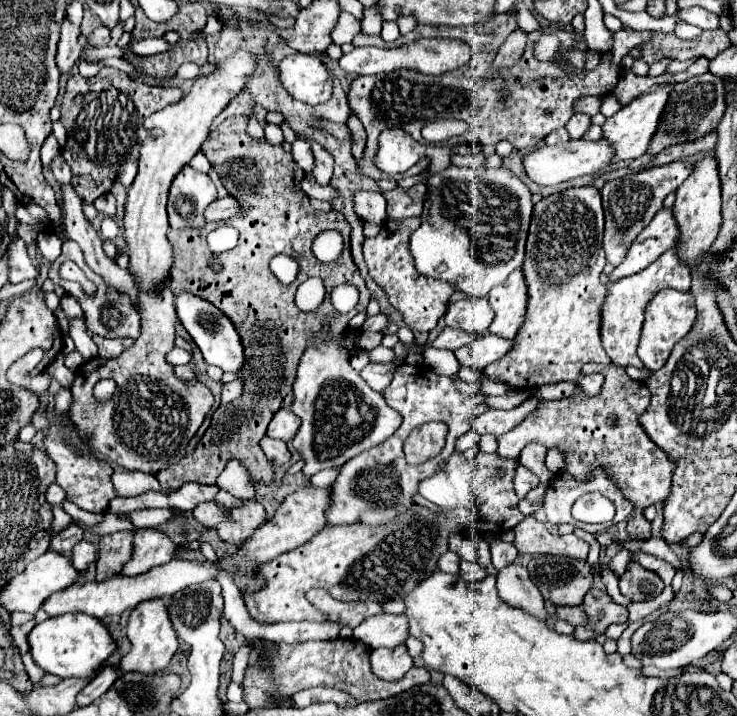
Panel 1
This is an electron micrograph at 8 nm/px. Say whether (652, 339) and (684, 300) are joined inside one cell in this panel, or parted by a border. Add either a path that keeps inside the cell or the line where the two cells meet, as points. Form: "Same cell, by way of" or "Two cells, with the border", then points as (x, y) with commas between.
Same cell, by way of (661, 307)

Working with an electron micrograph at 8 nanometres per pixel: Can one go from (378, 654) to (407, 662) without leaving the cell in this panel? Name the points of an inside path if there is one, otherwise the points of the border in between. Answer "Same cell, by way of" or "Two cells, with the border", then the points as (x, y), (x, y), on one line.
Same cell, by way of (393, 664)

